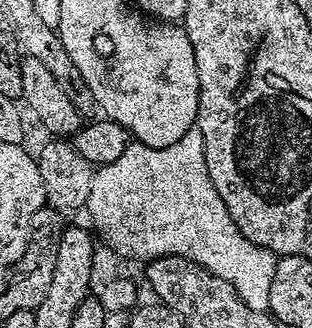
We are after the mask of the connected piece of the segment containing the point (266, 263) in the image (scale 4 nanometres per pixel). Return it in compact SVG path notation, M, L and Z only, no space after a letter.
M197 126L188 130L177 142L165 147L128 143L125 151L113 162L100 165L96 169L85 212L88 212L91 218L96 237L115 253L125 258L143 260L142 262L150 262L158 257L185 257L233 285L238 297L251 310L269 310L269 293L277 257L274 252L249 242L237 230L225 202L221 201L217 188L209 177L208 166L205 165L204 143Z

